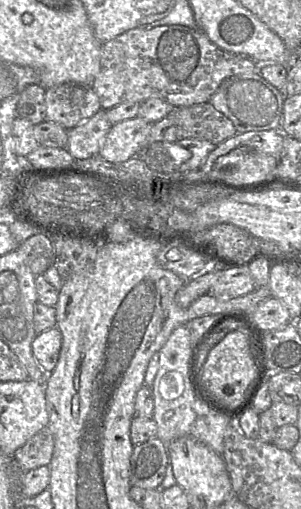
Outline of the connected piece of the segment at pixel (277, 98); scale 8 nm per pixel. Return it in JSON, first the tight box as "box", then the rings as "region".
{"box":[209,72,285,134],"region":[[[255,72],[233,75],[223,80],[209,103],[232,122],[237,134],[243,134],[251,131],[279,130],[285,97],[281,90]]]}

